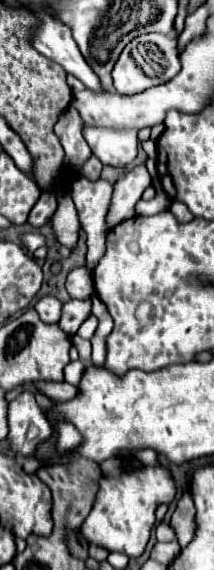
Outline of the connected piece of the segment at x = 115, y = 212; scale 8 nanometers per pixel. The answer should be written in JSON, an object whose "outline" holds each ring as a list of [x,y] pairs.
{"outline":[[[145,164],[133,168],[127,176],[117,180],[107,212],[107,222],[111,222],[111,226],[117,226],[119,222],[135,216],[135,204],[141,200],[141,194],[147,186],[151,186],[151,178]]]}

